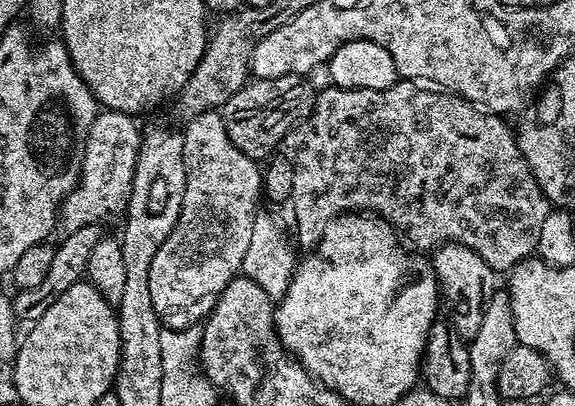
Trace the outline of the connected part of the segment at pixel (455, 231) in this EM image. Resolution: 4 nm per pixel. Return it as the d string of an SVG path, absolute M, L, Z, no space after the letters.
M397 80L394 85L390 88L386 88L385 90L371 90L370 88L358 88L357 90L351 90L350 88L342 88L341 86L333 86L331 84L325 85L326 88L323 91L322 89L316 95L316 101L314 103L314 109L311 114L308 115L304 121L300 122L296 126L292 128L292 131L288 133L284 137L284 141L282 143L283 153L286 155L287 160L296 161L296 168L300 168L300 176L308 176L310 180L308 182L312 182L312 190L308 192L308 196L306 196L306 202L304 200L300 200L300 208L298 208L299 214L299 227L296 230L296 218L292 216L292 223L289 224L287 229L289 231L294 232L295 237L300 237L300 242L304 246L308 246L307 248L313 247L316 242L319 241L321 234L324 233L324 225L327 224L329 219L333 216L347 211L349 209L348 206L352 202L352 193L355 190L360 190L360 206L359 209L364 212L371 212L373 215L379 216L384 219L384 221L388 222L393 228L395 228L405 239L409 238L410 241L413 242L414 245L417 246L420 250L428 250L431 251L433 247L437 244L443 244L445 242L461 242L463 246L468 246L474 252L478 252L482 256L482 260L486 260L486 264L490 264L490 268L494 272L500 272L500 270L504 270L503 272L511 271L512 267L516 265L516 263L523 261L525 258L529 257L535 251L536 245L538 244L538 232L542 232L542 220L546 220L546 216L548 215L548 211L550 209L550 203L548 197L542 192L542 188L538 184L538 180L535 176L532 175L532 170L528 167L528 162L522 156L522 152L520 151L520 145L516 142L516 134L513 131L508 131L508 126L503 117L497 116L491 112L485 112L481 107L470 103L465 100L465 98L461 98L451 92L441 92L436 88L425 88L423 85L417 84L412 80Z

